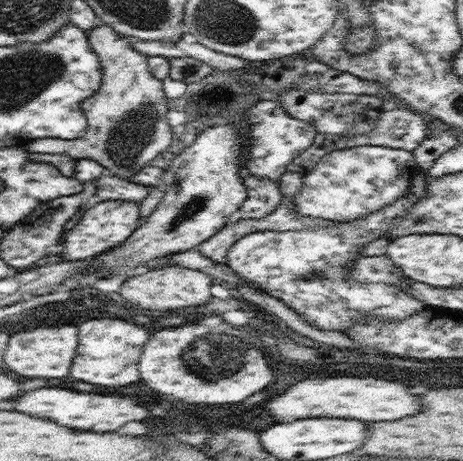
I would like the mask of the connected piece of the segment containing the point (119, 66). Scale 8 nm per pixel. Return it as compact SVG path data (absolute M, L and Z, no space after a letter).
M110 25L97 26L87 35L101 64L102 81L99 89L82 104L88 121L84 135L77 139L42 137L24 147L31 152L90 159L103 165L109 175L130 180L174 143L173 128L166 119L169 109L163 82L149 71L149 56L135 50L131 39L117 34Z

